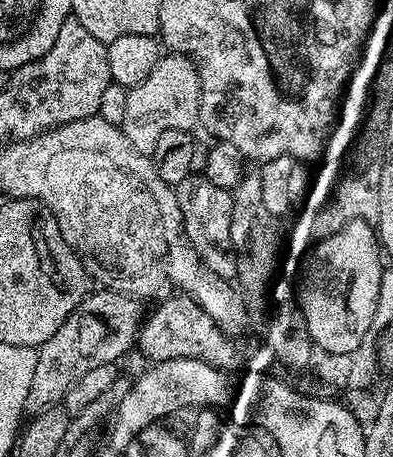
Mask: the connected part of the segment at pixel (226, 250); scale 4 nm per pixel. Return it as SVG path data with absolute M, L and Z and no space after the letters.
M190 175L183 179L175 187L179 211L183 215L183 227L191 247L215 271L215 275L226 279L233 279L237 276L237 260L233 254L231 243L231 203L233 194L223 187L215 187L203 175Z

